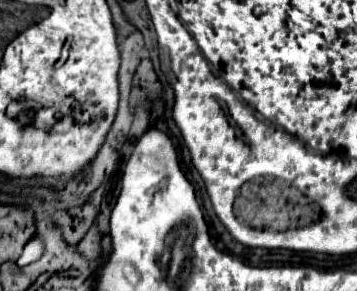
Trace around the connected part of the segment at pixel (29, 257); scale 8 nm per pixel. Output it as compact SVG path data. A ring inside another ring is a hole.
M33 238L33 240L29 240L29 242L25 244L25 248L23 248L23 252L21 252L17 264L23 268L23 266L27 266L27 264L39 260L41 254L43 254L43 242L41 242L39 238Z

